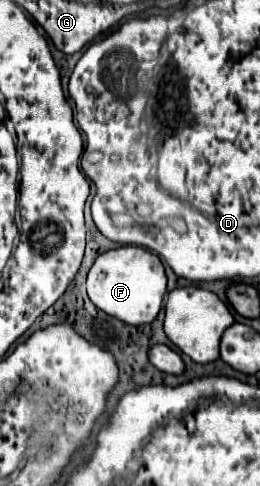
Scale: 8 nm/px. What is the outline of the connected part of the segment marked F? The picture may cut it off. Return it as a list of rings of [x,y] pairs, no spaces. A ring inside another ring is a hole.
[[[120,246],[100,254],[88,272],[88,296],[106,314],[134,326],[150,324],[166,294],[166,274],[160,258],[146,248]]]

